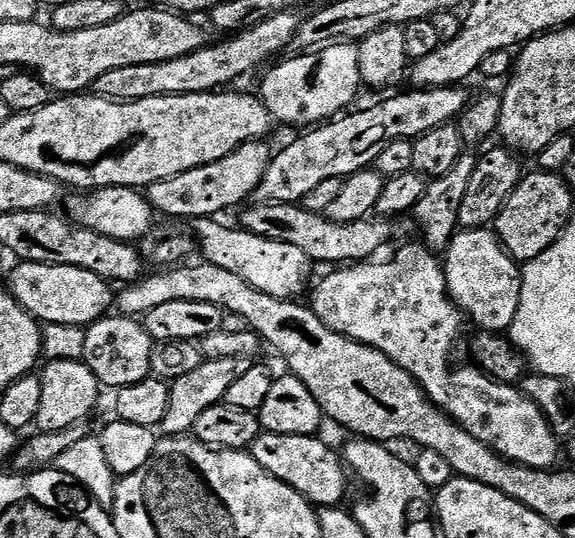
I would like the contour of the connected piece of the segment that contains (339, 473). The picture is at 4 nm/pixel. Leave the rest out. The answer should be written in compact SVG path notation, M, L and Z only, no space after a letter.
M262 432L254 440L250 452L270 476L282 480L290 488L294 488L317 508L325 506L340 506L348 494L349 471L346 469L343 457L336 454L320 439L320 436L282 436Z

